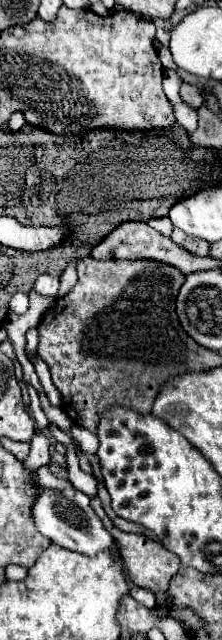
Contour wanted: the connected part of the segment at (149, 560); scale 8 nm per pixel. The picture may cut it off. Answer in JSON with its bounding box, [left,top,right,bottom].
[91,497,181,593]

